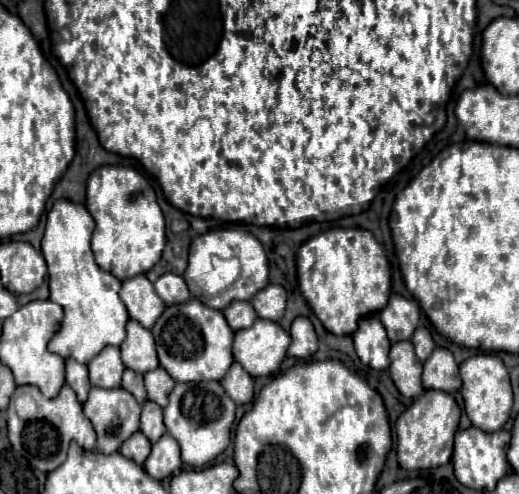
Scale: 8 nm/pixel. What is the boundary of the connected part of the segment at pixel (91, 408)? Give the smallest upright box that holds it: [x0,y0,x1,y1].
[84,389,140,453]

